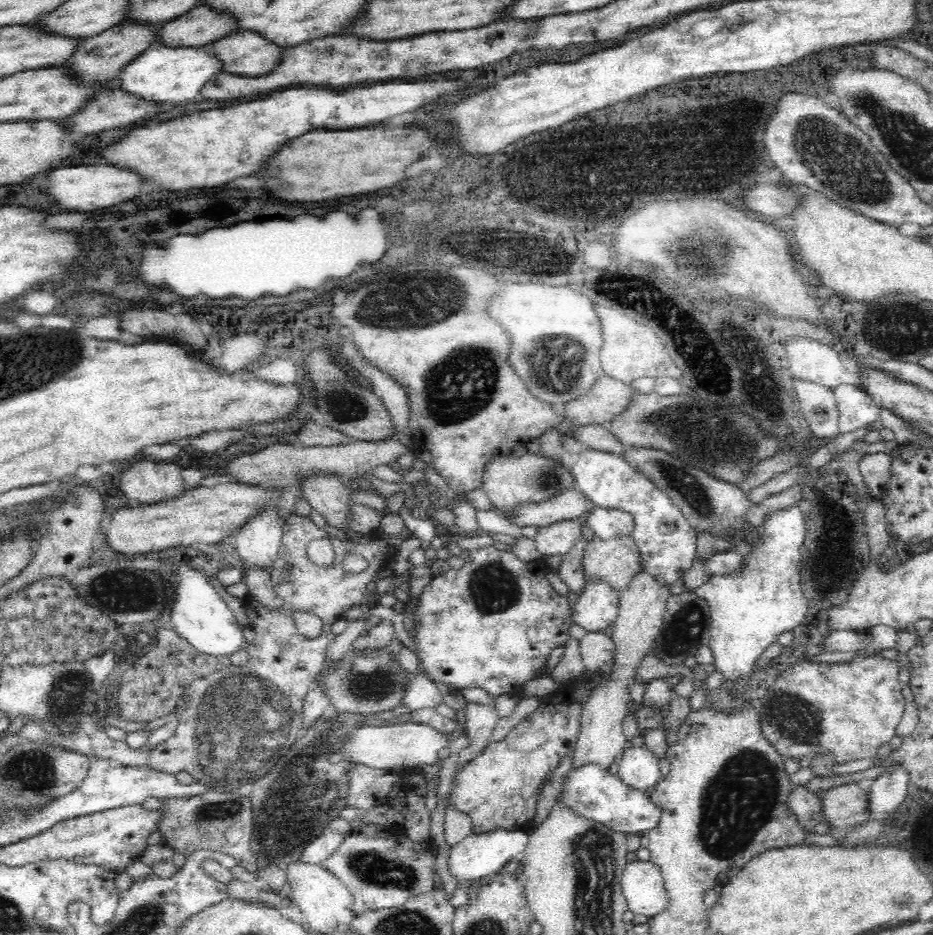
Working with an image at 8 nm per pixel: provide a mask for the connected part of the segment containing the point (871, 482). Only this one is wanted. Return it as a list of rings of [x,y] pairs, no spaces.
[[[884,452],[868,453],[859,462],[862,482],[866,484],[871,500],[878,501],[878,504],[885,504],[885,498],[888,497],[892,470],[891,455]]]

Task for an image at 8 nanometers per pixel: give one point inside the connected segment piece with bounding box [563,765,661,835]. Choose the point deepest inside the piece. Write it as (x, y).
(599, 796)

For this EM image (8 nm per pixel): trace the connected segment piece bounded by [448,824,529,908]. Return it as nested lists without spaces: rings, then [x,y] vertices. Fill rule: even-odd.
[[[494,826],[486,832],[472,832],[454,844],[450,849],[448,864],[449,872],[458,882],[458,887],[449,897],[450,905],[454,908],[462,906],[469,896],[470,883],[480,877],[498,873],[512,858],[522,854],[529,841],[529,830],[522,828],[507,828]]]

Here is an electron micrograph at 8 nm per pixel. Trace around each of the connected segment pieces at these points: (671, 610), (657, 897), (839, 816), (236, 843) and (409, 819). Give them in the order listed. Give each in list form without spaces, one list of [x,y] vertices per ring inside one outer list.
[[[683,589],[680,594],[671,594],[664,612],[663,624],[652,640],[658,657],[668,665],[682,665],[688,657],[694,657],[698,646],[709,644],[711,611],[706,600],[696,590]]]
[[[650,860],[648,862],[632,861],[627,863],[621,878],[621,892],[626,899],[627,910],[636,916],[647,916],[649,919],[661,915],[671,905],[671,896],[657,866]]]
[[[856,782],[834,786],[823,794],[825,814],[840,831],[863,824],[870,816],[869,789]]]
[[[212,790],[190,798],[165,798],[160,807],[171,812],[171,817],[159,824],[162,842],[169,844],[175,851],[187,856],[200,848],[222,850],[233,856],[237,864],[250,873],[259,868],[258,857],[251,845],[254,828],[251,797],[241,796],[236,790]]]
[[[413,791],[405,796],[405,829],[407,835],[414,841],[422,842],[429,836],[430,811],[426,808],[426,796],[420,796]]]

